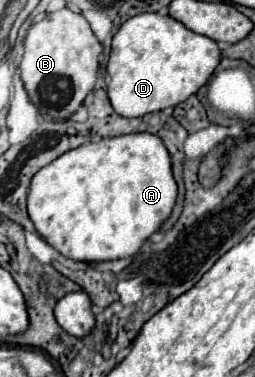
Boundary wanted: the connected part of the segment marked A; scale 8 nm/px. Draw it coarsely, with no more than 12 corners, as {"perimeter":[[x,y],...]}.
{"perimeter":[[105,137],[45,165],[27,211],[75,261],[133,257],[171,215],[161,139]]}

